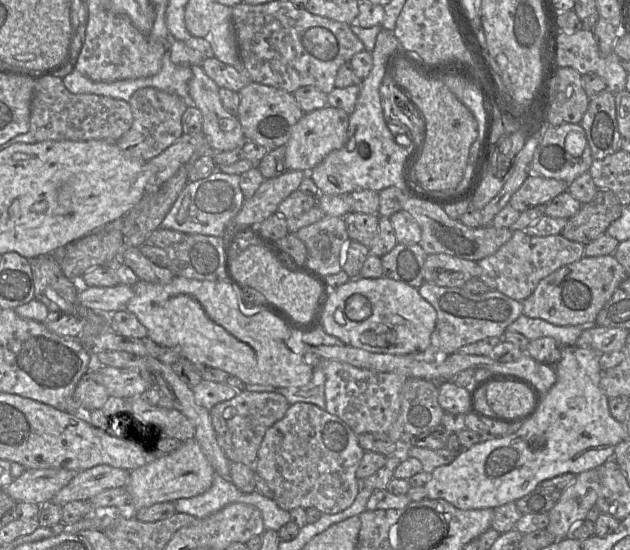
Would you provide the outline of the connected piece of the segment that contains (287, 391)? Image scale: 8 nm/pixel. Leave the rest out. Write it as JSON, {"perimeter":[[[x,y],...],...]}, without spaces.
{"perimeter":[[[322,358],[321,364],[316,367],[313,367],[313,376],[308,384],[302,387],[274,387],[271,385],[260,385],[260,384],[245,384],[245,389],[247,391],[253,392],[276,392],[283,395],[290,405],[297,402],[311,403],[318,406],[320,409],[325,409],[325,381],[326,376],[322,367]]]}

